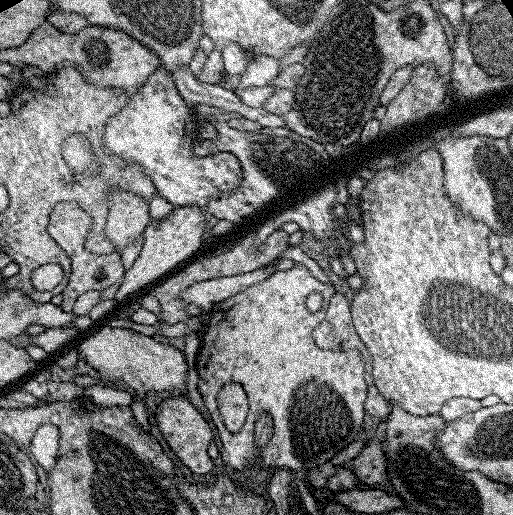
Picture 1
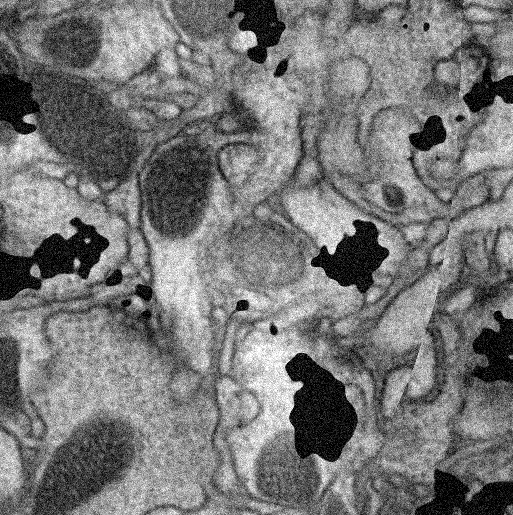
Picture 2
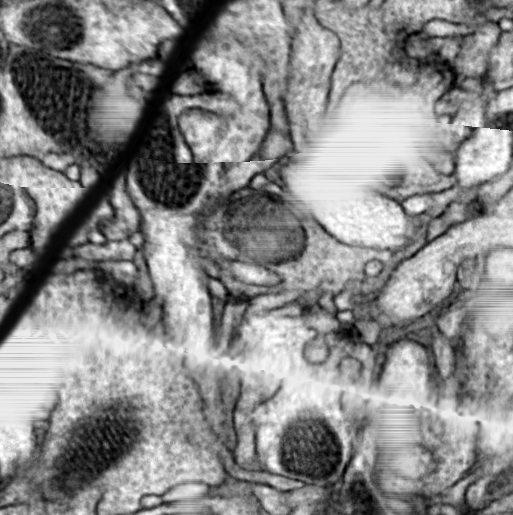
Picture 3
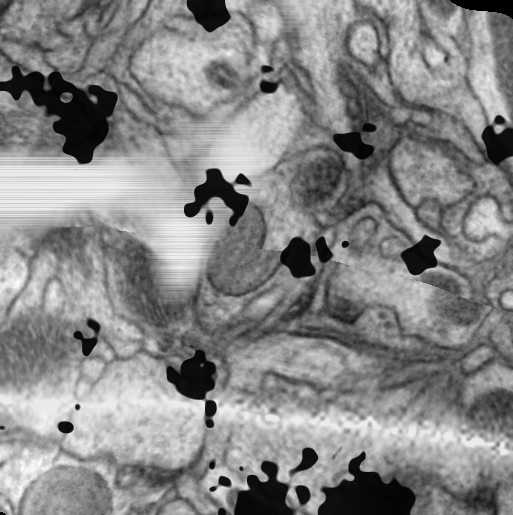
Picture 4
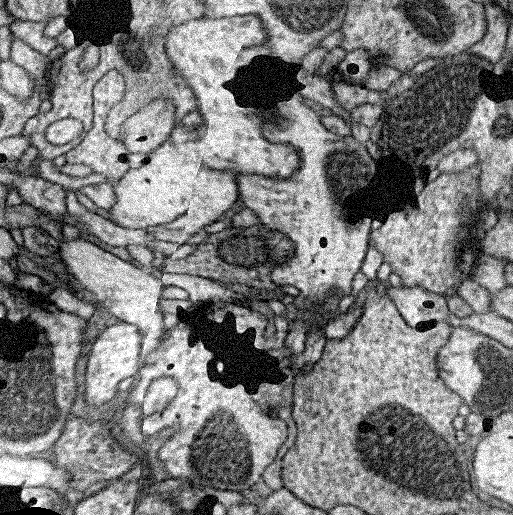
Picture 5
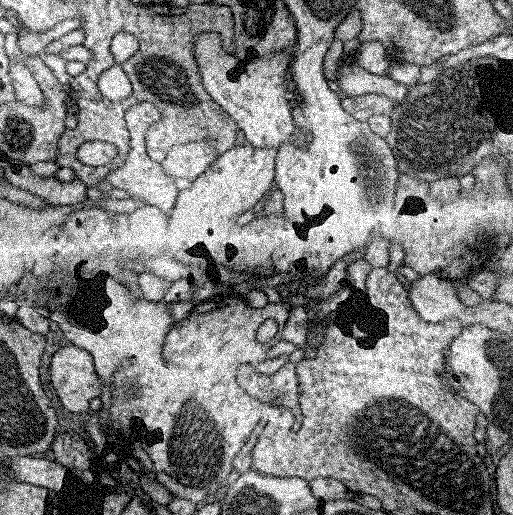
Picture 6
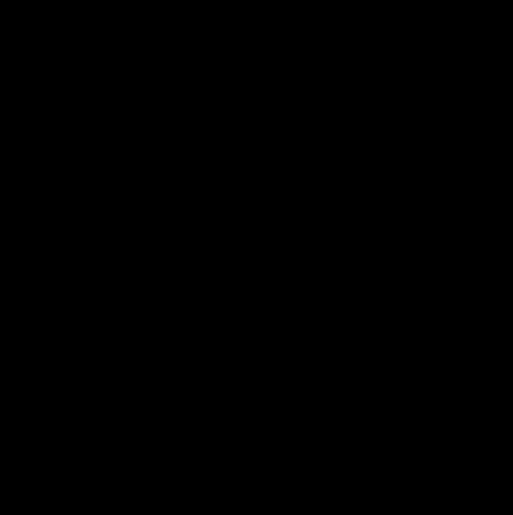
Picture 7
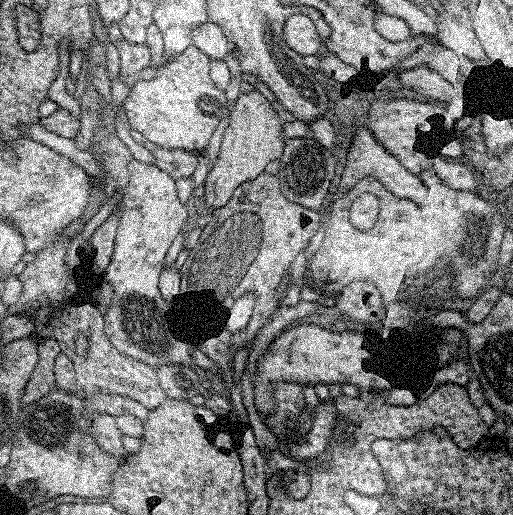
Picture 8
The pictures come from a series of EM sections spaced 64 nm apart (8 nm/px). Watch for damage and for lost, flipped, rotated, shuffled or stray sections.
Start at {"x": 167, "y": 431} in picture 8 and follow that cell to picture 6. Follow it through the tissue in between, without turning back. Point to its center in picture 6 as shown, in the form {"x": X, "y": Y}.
{"x": 439, "y": 233}

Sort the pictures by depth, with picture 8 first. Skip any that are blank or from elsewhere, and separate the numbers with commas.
8, 4, 3, 2, 1, 5, 6

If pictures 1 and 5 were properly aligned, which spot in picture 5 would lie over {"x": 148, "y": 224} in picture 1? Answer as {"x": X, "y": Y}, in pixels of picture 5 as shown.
{"x": 173, "y": 135}

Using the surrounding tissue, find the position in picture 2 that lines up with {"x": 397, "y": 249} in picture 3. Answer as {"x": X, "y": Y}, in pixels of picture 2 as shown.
{"x": 398, "y": 276}

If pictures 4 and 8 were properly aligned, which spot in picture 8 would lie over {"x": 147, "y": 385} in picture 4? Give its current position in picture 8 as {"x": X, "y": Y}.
{"x": 195, "y": 433}

